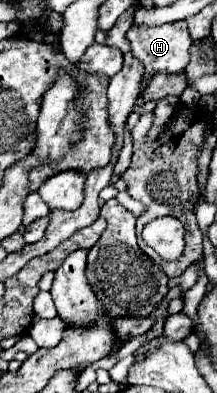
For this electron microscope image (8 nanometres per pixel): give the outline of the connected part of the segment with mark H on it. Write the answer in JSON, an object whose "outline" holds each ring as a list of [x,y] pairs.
{"outline":[[[172,22],[172,24],[162,24],[162,26],[132,26],[126,34],[126,38],[132,44],[132,54],[134,58],[138,58],[144,68],[146,68],[146,80],[144,80],[144,88],[150,82],[152,74],[158,70],[166,70],[170,74],[180,74],[184,72],[188,60],[190,60],[190,36],[188,36],[188,28],[186,22]]]}

